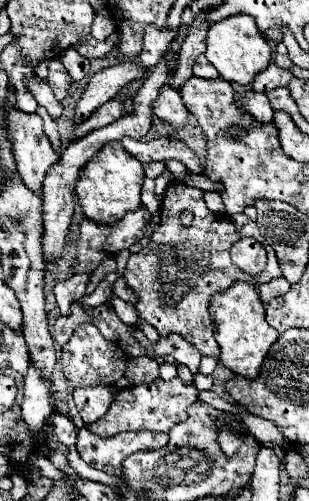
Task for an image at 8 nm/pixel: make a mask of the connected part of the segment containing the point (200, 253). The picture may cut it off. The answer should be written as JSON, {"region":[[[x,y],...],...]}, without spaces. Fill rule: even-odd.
{"region":[[[180,181],[170,183],[160,206],[160,225],[156,233],[152,235],[152,241],[148,247],[144,247],[140,253],[130,255],[126,263],[124,279],[128,285],[136,291],[138,303],[136,309],[140,317],[158,329],[162,337],[168,337],[172,333],[182,335],[186,341],[190,341],[202,357],[220,357],[218,343],[214,339],[212,321],[208,315],[208,305],[214,293],[220,293],[228,289],[236,281],[248,281],[252,285],[268,283],[274,277],[280,277],[280,265],[276,259],[274,249],[260,237],[260,231],[255,222],[249,221],[240,229],[236,229],[234,221],[228,215],[216,215],[212,213],[204,199],[202,191],[188,187]],[[192,211],[194,221],[190,227],[184,227],[180,223],[180,213]],[[242,237],[254,237],[268,251],[268,265],[262,271],[262,275],[248,275],[240,271],[232,259],[230,259],[230,247],[240,241]]]}

